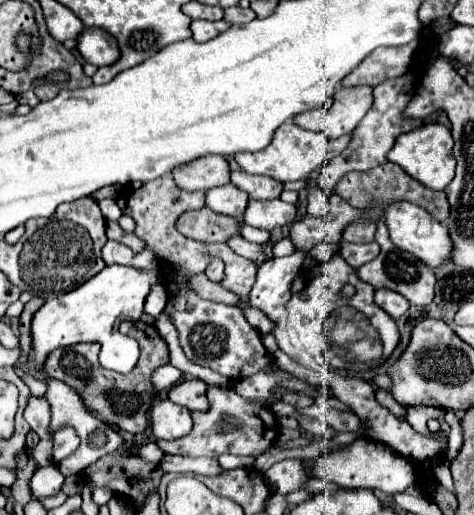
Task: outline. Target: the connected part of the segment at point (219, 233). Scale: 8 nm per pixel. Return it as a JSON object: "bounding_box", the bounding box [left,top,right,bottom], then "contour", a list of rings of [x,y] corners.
{"bounding_box":[176,206,238,242],"contour":[[[208,206],[200,210],[190,210],[176,220],[176,228],[184,236],[196,238],[200,242],[226,242],[230,236],[238,234],[238,220],[232,216],[216,214]]]}

